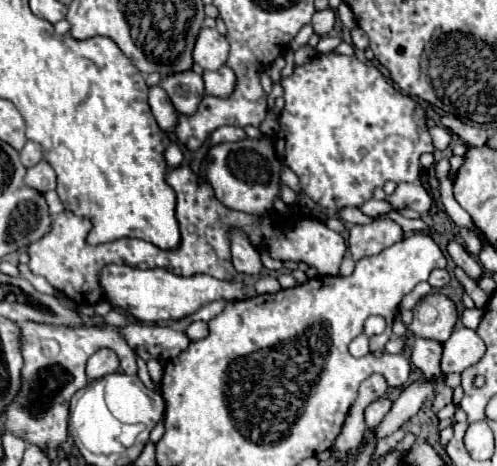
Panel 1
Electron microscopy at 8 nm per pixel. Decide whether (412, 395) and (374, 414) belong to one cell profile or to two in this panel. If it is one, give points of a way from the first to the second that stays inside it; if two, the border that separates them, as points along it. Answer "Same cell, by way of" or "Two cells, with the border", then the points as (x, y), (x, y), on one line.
Two cells, with the border (374, 432), (376, 429), (378, 429), (379, 424), (381, 424), (381, 422), (385, 419), (385, 416), (391, 411), (391, 408), (393, 407), (393, 401)

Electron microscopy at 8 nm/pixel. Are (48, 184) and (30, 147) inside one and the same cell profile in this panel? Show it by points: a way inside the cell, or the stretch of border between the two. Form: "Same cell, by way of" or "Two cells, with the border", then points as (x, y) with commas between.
Two cells, with the border (26, 169), (36, 166), (39, 162), (41, 162), (41, 160), (44, 159)

